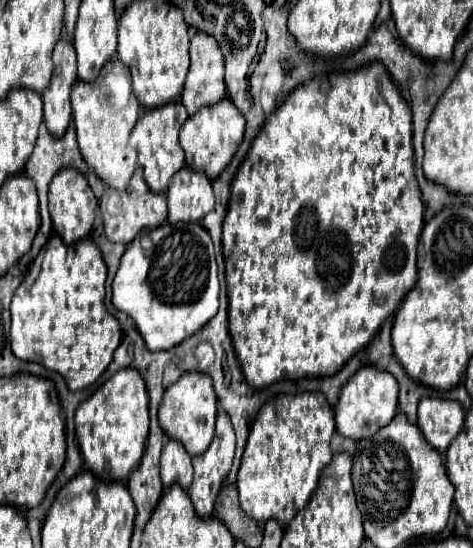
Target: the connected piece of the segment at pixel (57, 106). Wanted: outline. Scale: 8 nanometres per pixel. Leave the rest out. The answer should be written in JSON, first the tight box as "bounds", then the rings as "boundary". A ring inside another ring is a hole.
{"bounds":[44,40,78,138],"boundary":[[[58,40],[54,48],[54,72],[50,78],[50,86],[44,90],[44,122],[48,126],[48,132],[52,136],[60,138],[64,136],[70,120],[72,120],[72,108],[70,108],[70,90],[74,82],[78,80],[76,74],[76,52],[72,42]]]}

